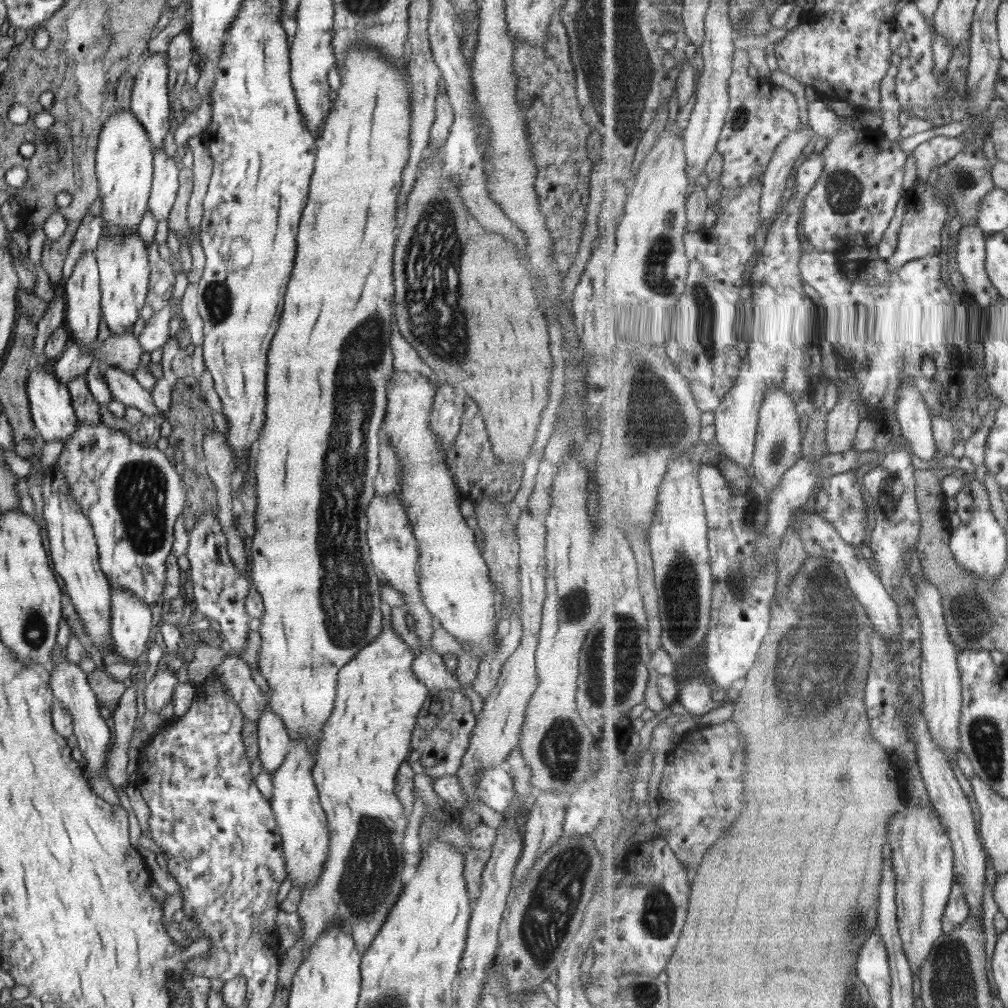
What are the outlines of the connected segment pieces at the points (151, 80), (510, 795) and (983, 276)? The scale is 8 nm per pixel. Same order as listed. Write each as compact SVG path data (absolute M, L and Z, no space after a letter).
M147 50L141 58L142 64L135 76L135 84L131 93L130 109L135 117L142 123L151 140L153 150L162 149L164 137L170 128L170 105L168 104L168 63L164 52L150 53Z
M505 767L488 768L478 774L476 793L482 803L504 816L514 800L514 782Z
M980 225L962 227L958 244L958 264L965 276L971 298L986 309L1000 303L1002 292L994 285L988 265L988 234Z

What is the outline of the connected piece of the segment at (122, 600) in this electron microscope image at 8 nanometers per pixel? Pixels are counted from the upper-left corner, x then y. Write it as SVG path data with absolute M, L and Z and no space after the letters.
M111 587L111 627L115 650L135 661L150 645L152 611L139 596L126 589Z

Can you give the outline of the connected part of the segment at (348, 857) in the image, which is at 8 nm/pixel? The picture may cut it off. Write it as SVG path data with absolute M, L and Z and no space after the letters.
M384 625L380 636L362 648L362 650L359 650L354 655L354 658L338 671L334 708L327 718L326 724L323 726L319 747L317 748L317 754L315 756L315 766L311 769L312 780L314 780L316 790L318 790L318 800L327 818L327 826L330 834L330 850L328 851L324 868L317 882L311 887L306 885L303 888L303 893L301 893L302 900L300 900L300 904L298 904L297 912L298 915L300 915L302 925L301 944L303 945L304 951L308 950L308 948L318 940L323 930L330 928L331 924L337 922L337 920L341 920L343 926L349 930L349 934L351 934L351 937L354 939L356 948L364 946L364 948L368 949L374 937L386 922L390 911L392 911L392 907L398 902L398 897L402 894L404 885L402 883L402 877L400 876L402 868L404 868L402 843L404 836L406 836L408 819L404 816L404 806L402 806L402 802L398 800L394 788L396 788L396 773L398 773L398 769L400 769L402 762L407 760L409 754L413 753L411 748L412 733L416 726L418 713L429 691L429 688L418 680L418 677L412 670L412 663L415 658L414 651L396 635L394 630L388 629L388 627Z

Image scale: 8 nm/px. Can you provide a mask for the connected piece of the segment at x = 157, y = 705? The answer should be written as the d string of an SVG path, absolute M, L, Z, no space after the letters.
M163 668L158 669L152 681L148 681L143 690L145 708L154 714L159 714L160 710L171 702L176 683L178 678L173 672Z

